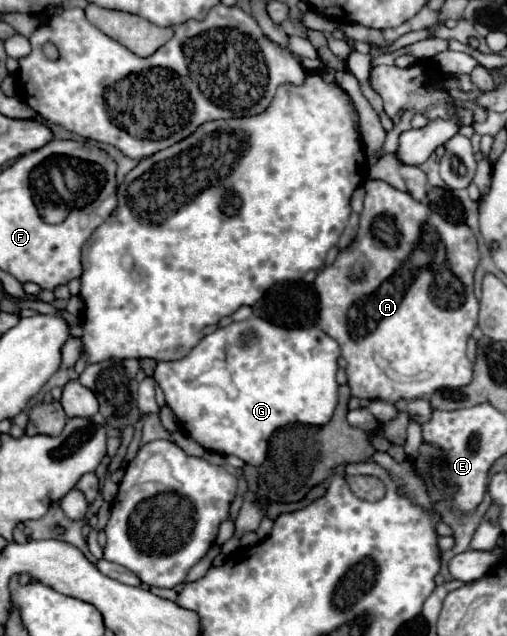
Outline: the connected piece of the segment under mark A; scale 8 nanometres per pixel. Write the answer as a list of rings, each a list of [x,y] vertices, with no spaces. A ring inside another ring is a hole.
[[[365,181],[363,187],[367,195],[357,237],[315,279],[321,307],[319,329],[339,343],[347,359],[351,395],[395,403],[399,399],[419,399],[437,389],[467,385],[473,365],[465,349],[479,313],[479,303],[473,295],[473,273],[479,265],[475,233],[465,223],[455,225],[441,219],[429,205],[393,189],[385,181]],[[447,267],[463,285],[447,285]]]

